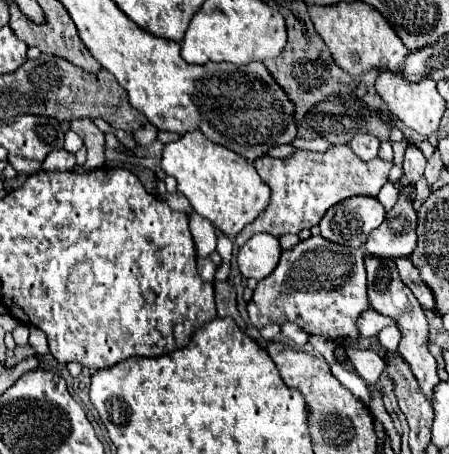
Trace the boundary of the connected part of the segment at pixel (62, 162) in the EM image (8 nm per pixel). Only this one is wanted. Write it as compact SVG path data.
M56 150L56 152L50 152L50 156L46 156L46 160L42 162L42 168L44 170L74 170L76 158L74 154L66 150Z

